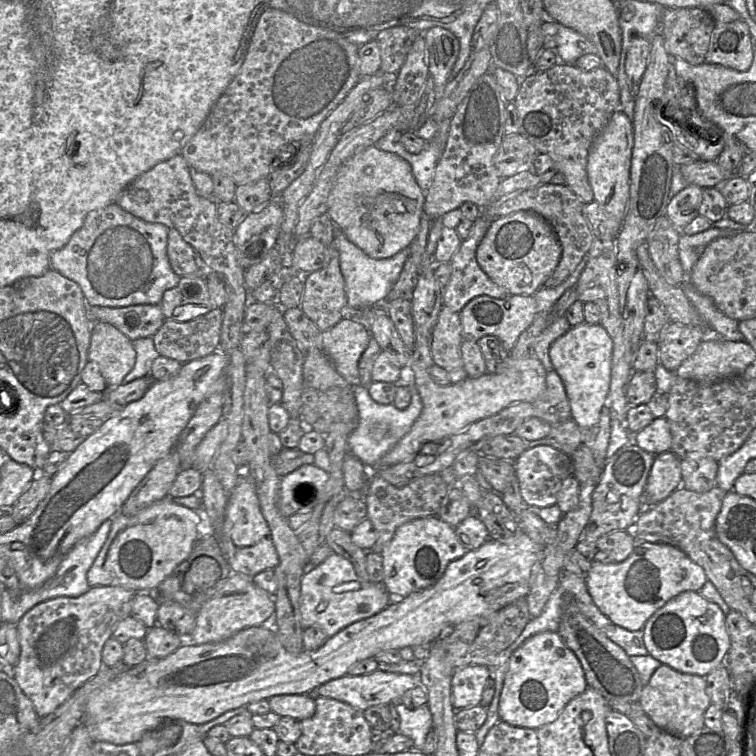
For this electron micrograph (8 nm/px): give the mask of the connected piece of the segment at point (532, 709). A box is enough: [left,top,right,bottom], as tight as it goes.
[499,632,588,729]

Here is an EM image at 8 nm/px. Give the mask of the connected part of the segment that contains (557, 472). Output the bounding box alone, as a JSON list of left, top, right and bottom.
[514,444,573,508]

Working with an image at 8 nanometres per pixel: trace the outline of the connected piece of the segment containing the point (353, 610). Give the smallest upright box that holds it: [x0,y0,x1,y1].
[301,552,394,637]

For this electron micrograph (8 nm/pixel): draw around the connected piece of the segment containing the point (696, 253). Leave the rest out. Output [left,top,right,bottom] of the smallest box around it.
[678,226,738,279]

